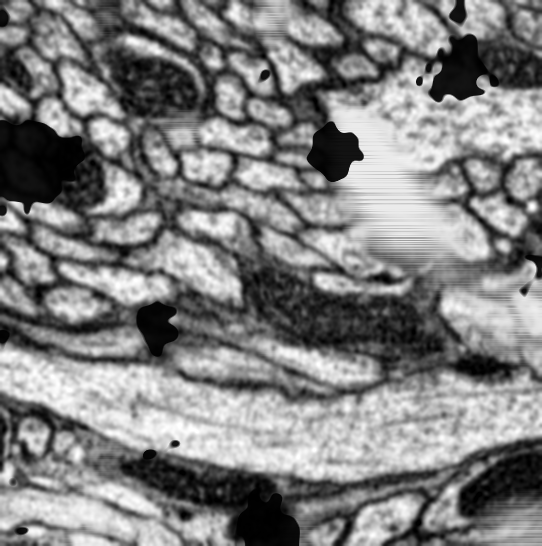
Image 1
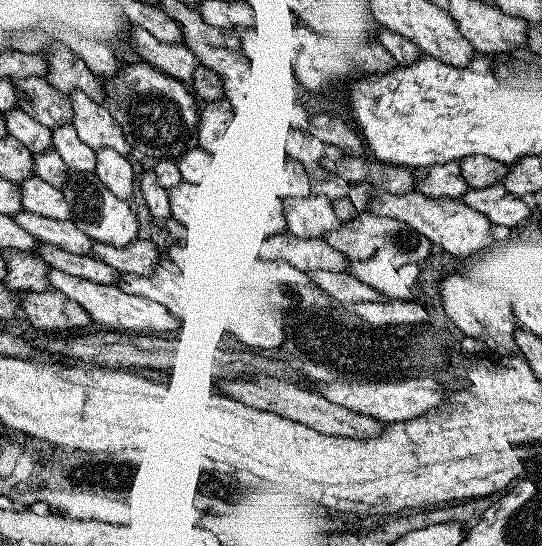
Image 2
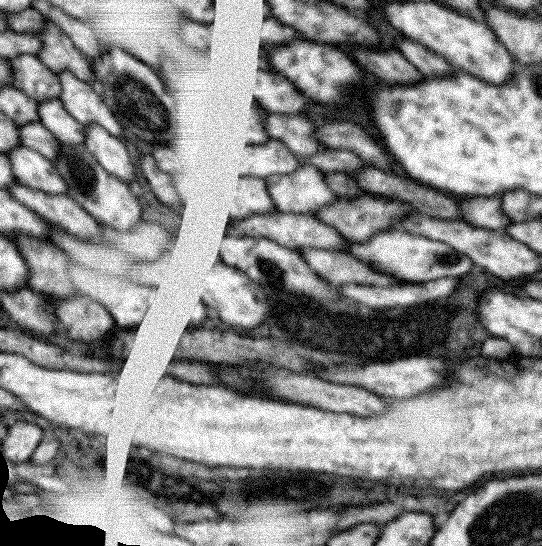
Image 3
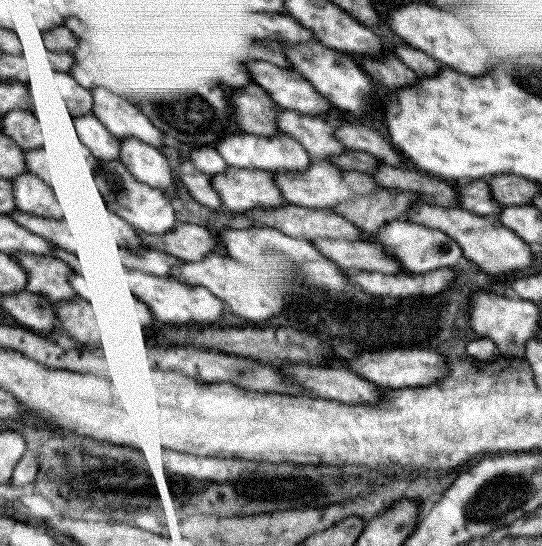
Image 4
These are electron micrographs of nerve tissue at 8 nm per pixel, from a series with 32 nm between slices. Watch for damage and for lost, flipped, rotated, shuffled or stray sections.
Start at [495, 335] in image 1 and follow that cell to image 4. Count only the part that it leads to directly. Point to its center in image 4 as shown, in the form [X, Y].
[511, 324]

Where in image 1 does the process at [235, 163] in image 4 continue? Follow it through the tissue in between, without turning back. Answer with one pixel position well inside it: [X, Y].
[250, 140]

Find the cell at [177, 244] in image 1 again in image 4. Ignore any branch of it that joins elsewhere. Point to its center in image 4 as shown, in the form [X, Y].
[251, 294]

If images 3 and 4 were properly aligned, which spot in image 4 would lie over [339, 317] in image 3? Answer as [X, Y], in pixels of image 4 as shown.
[336, 300]

